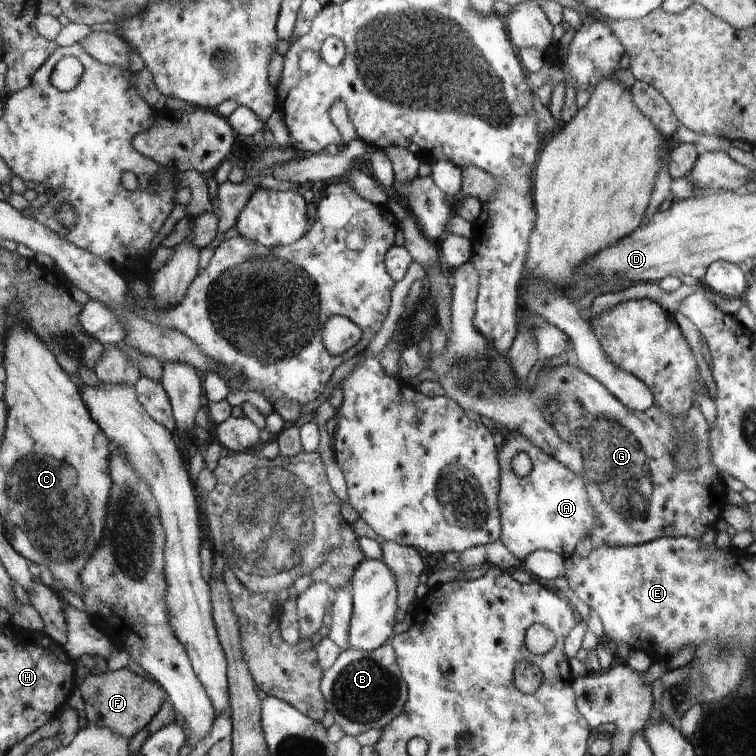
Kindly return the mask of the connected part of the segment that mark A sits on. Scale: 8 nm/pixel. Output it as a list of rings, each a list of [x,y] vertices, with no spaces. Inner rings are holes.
[[[512,431],[508,436],[499,446],[502,448],[501,537],[504,546],[521,562],[538,549],[563,557],[572,556],[578,542],[595,533],[597,512],[587,492],[589,478],[566,468],[519,432]],[[519,452],[526,452],[532,461],[532,470],[525,477],[514,474],[510,465]]]

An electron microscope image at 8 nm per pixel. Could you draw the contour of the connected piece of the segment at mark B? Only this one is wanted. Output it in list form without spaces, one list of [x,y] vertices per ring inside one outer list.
[[[390,642],[373,651],[342,651],[336,662],[325,670],[321,691],[326,700],[326,710],[332,712],[335,722],[342,726],[345,734],[353,737],[370,728],[383,729],[404,710],[408,702],[408,685],[401,670],[398,670]]]

